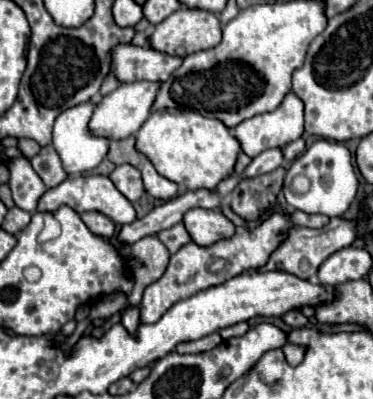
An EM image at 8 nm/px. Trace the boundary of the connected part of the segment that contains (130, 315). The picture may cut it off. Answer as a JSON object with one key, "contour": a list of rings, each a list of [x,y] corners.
{"contour":[[[138,307],[136,309],[130,309],[130,311],[126,311],[124,313],[124,317],[122,317],[122,325],[128,329],[128,333],[132,335],[132,337],[136,337],[136,333],[138,333]]]}

